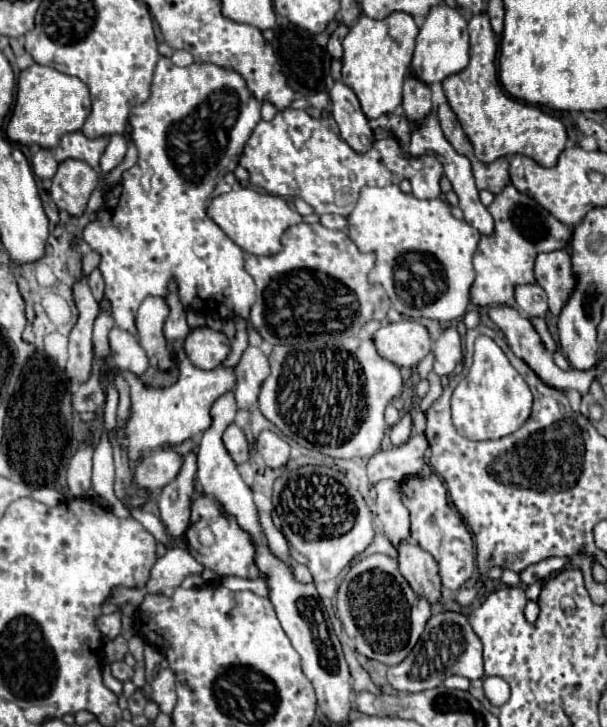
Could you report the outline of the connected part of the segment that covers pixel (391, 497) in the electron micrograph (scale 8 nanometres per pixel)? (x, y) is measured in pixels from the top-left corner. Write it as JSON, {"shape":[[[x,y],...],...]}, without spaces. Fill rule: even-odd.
{"shape":[[[383,479],[375,485],[377,489],[377,515],[383,525],[383,533],[393,547],[399,547],[401,541],[411,537],[409,511],[401,503],[399,483],[393,479]]]}

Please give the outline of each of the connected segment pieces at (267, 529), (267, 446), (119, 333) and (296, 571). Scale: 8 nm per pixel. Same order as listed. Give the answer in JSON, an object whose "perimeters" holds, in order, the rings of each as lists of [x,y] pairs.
{"perimeters":[[[[259,513],[259,523],[261,523],[263,537],[267,541],[270,552],[279,557],[281,561],[286,561],[289,556],[288,544],[285,537],[277,531],[271,515],[269,513]]],[[[263,431],[259,437],[257,437],[257,451],[261,453],[261,457],[265,459],[265,463],[271,467],[271,469],[283,469],[289,461],[289,443],[283,441],[277,433],[273,431]]],[[[113,327],[109,331],[109,345],[111,345],[113,361],[115,361],[117,369],[131,371],[135,375],[143,375],[147,371],[147,365],[149,365],[147,353],[135,335],[131,335],[119,327]]],[[[293,563],[293,565],[289,565],[289,567],[293,569],[293,575],[295,575],[295,579],[297,579],[299,583],[311,583],[311,581],[313,581],[313,577],[311,577],[311,573],[309,573],[309,569],[307,569],[305,565]]]]}

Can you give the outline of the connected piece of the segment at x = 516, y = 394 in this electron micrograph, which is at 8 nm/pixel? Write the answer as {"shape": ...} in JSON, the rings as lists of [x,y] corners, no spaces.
{"shape":[[[477,337],[473,365],[467,377],[455,387],[451,397],[453,425],[457,431],[471,441],[501,439],[515,433],[529,417],[533,405],[533,395],[525,379],[509,363],[501,347],[491,337]]]}

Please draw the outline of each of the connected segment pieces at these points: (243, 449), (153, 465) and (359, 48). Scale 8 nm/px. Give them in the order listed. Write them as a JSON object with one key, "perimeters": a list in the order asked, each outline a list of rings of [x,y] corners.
{"perimeters":[[[[231,423],[223,433],[223,443],[235,463],[245,463],[249,459],[249,443],[243,429],[239,429],[235,423]]],[[[173,449],[153,451],[137,463],[135,481],[139,487],[145,487],[147,491],[161,491],[179,475],[181,465],[183,457]]],[[[391,13],[385,19],[361,15],[343,39],[343,83],[355,91],[367,119],[377,119],[401,105],[401,87],[411,65],[419,29],[409,13]]]]}

